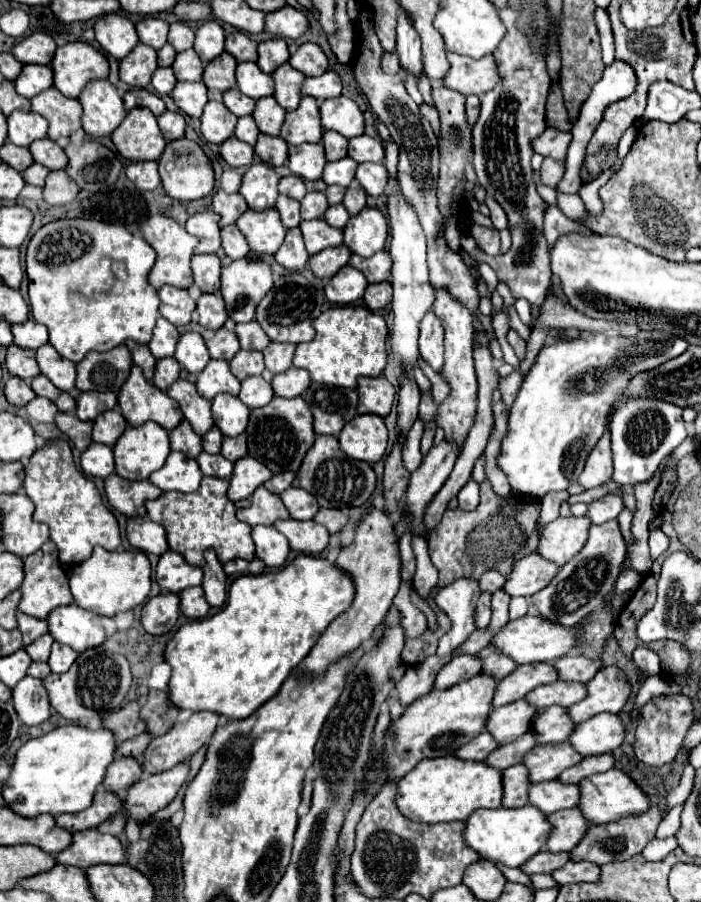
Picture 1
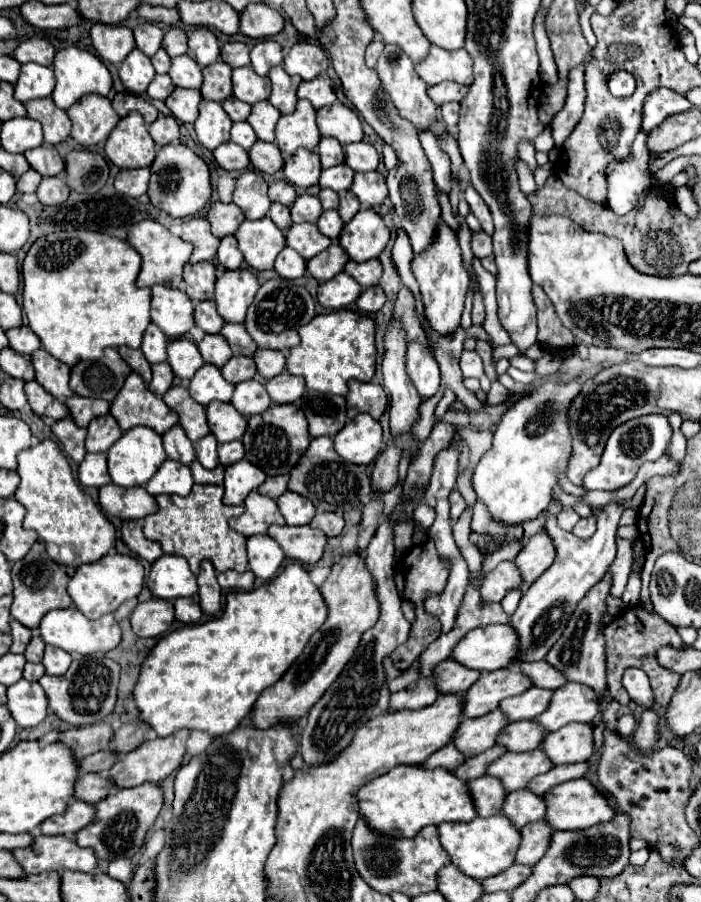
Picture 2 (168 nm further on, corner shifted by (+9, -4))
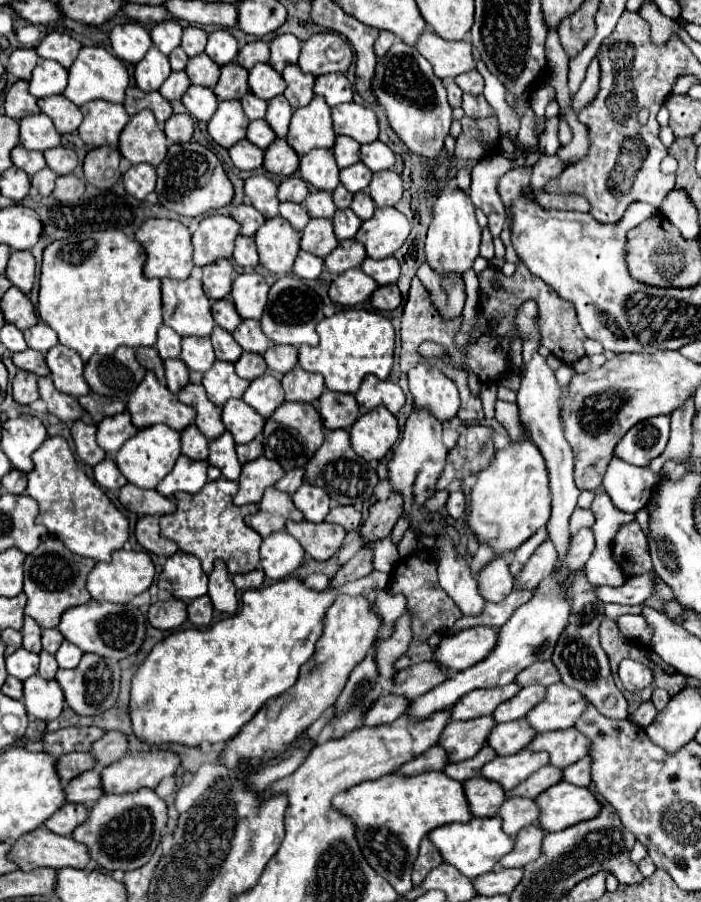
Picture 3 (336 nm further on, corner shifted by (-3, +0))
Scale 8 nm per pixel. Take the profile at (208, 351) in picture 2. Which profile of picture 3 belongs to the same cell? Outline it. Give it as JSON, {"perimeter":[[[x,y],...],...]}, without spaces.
{"perimeter":[[[214,327],[212,335],[210,335],[210,341],[212,341],[214,351],[216,351],[216,357],[220,361],[236,363],[238,357],[244,353],[242,347],[234,341],[234,337],[226,329],[222,329],[222,327]]]}

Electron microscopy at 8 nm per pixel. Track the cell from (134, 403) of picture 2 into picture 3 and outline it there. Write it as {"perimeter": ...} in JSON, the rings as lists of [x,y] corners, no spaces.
{"perimeter":[[[146,373],[144,381],[130,395],[128,413],[132,415],[132,423],[138,429],[164,423],[176,431],[182,431],[192,425],[196,417],[196,411],[178,401],[178,397],[170,393],[168,387],[160,385],[154,373]]]}

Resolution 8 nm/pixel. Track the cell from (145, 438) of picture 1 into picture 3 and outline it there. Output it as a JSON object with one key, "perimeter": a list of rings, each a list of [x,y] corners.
{"perimeter":[[[152,425],[136,433],[136,437],[128,439],[126,445],[116,453],[114,461],[120,473],[128,479],[128,483],[138,485],[142,489],[156,489],[158,481],[170,473],[176,459],[180,457],[180,433],[170,429],[168,425]]]}

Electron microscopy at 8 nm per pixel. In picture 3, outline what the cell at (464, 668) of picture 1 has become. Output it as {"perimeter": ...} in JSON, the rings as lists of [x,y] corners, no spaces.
{"perimeter":[[[380,695],[376,699],[376,703],[364,713],[364,721],[362,725],[366,727],[376,727],[376,725],[384,725],[384,723],[392,723],[394,719],[398,719],[406,705],[410,701],[400,701],[400,697],[388,697],[388,695]]]}

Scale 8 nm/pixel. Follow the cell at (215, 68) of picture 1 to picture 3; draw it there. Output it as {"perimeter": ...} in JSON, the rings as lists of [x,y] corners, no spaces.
{"perimeter":[[[228,63],[222,67],[220,81],[214,87],[214,93],[220,101],[224,99],[242,99],[248,93],[248,71],[236,63]]]}

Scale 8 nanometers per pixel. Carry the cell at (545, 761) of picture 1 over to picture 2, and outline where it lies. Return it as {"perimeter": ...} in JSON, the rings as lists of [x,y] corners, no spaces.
{"perimeter":[[[534,749],[534,751],[526,751],[526,753],[508,751],[504,757],[496,759],[488,767],[488,775],[502,779],[504,789],[510,793],[516,789],[524,789],[528,785],[528,781],[532,781],[532,777],[542,775],[542,773],[550,771],[552,767],[554,767],[554,763],[542,749]]]}

